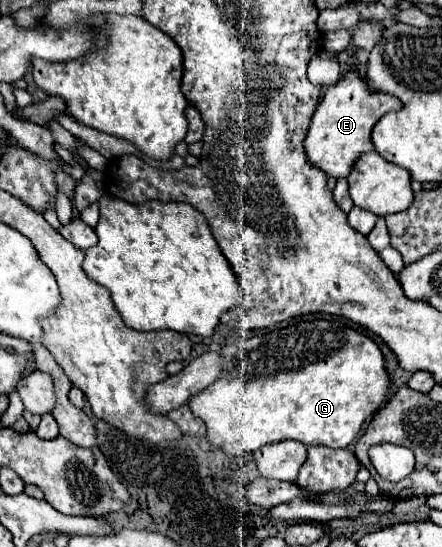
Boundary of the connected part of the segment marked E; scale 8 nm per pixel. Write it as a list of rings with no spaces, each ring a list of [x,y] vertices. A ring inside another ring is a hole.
[[[349,71],[337,85],[327,89],[313,115],[309,133],[305,137],[305,153],[309,163],[335,179],[347,177],[355,161],[363,153],[369,153],[373,149],[371,143],[373,125],[387,111],[397,111],[397,109],[401,109],[401,101],[397,97],[385,93],[371,93],[367,89],[365,79],[359,77],[355,71]]]

